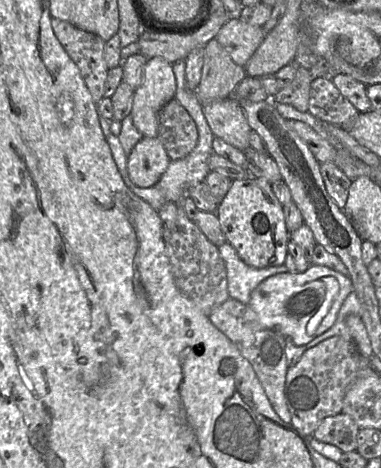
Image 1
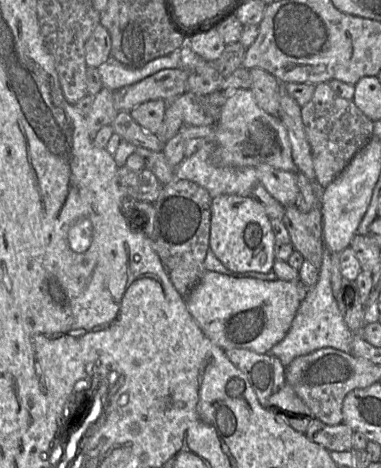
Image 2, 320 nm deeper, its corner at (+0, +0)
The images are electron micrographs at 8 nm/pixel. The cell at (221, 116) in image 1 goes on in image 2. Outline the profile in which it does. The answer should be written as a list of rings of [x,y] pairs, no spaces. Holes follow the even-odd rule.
[[[267,164],[256,168],[259,183],[284,207],[295,205],[298,196],[297,172],[287,172]]]

